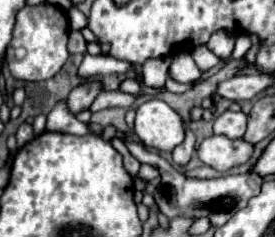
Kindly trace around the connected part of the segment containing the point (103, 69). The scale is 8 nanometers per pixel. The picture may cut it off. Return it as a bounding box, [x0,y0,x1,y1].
[78,54,133,79]

